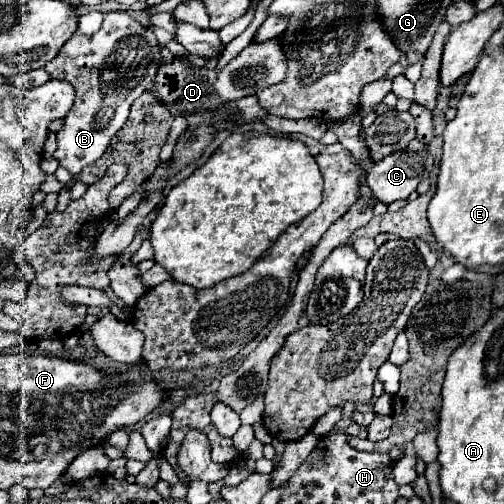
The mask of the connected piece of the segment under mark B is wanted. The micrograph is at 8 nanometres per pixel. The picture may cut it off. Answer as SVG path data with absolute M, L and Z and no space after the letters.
M127 12L105 14L103 26L91 36L73 34L57 58L45 64L51 78L67 80L75 88L75 104L63 128L57 132L57 150L53 156L59 166L77 174L81 168L97 162L117 130L123 128L133 100L153 86L153 76L157 76L159 66L161 48L155 32L141 26Z

